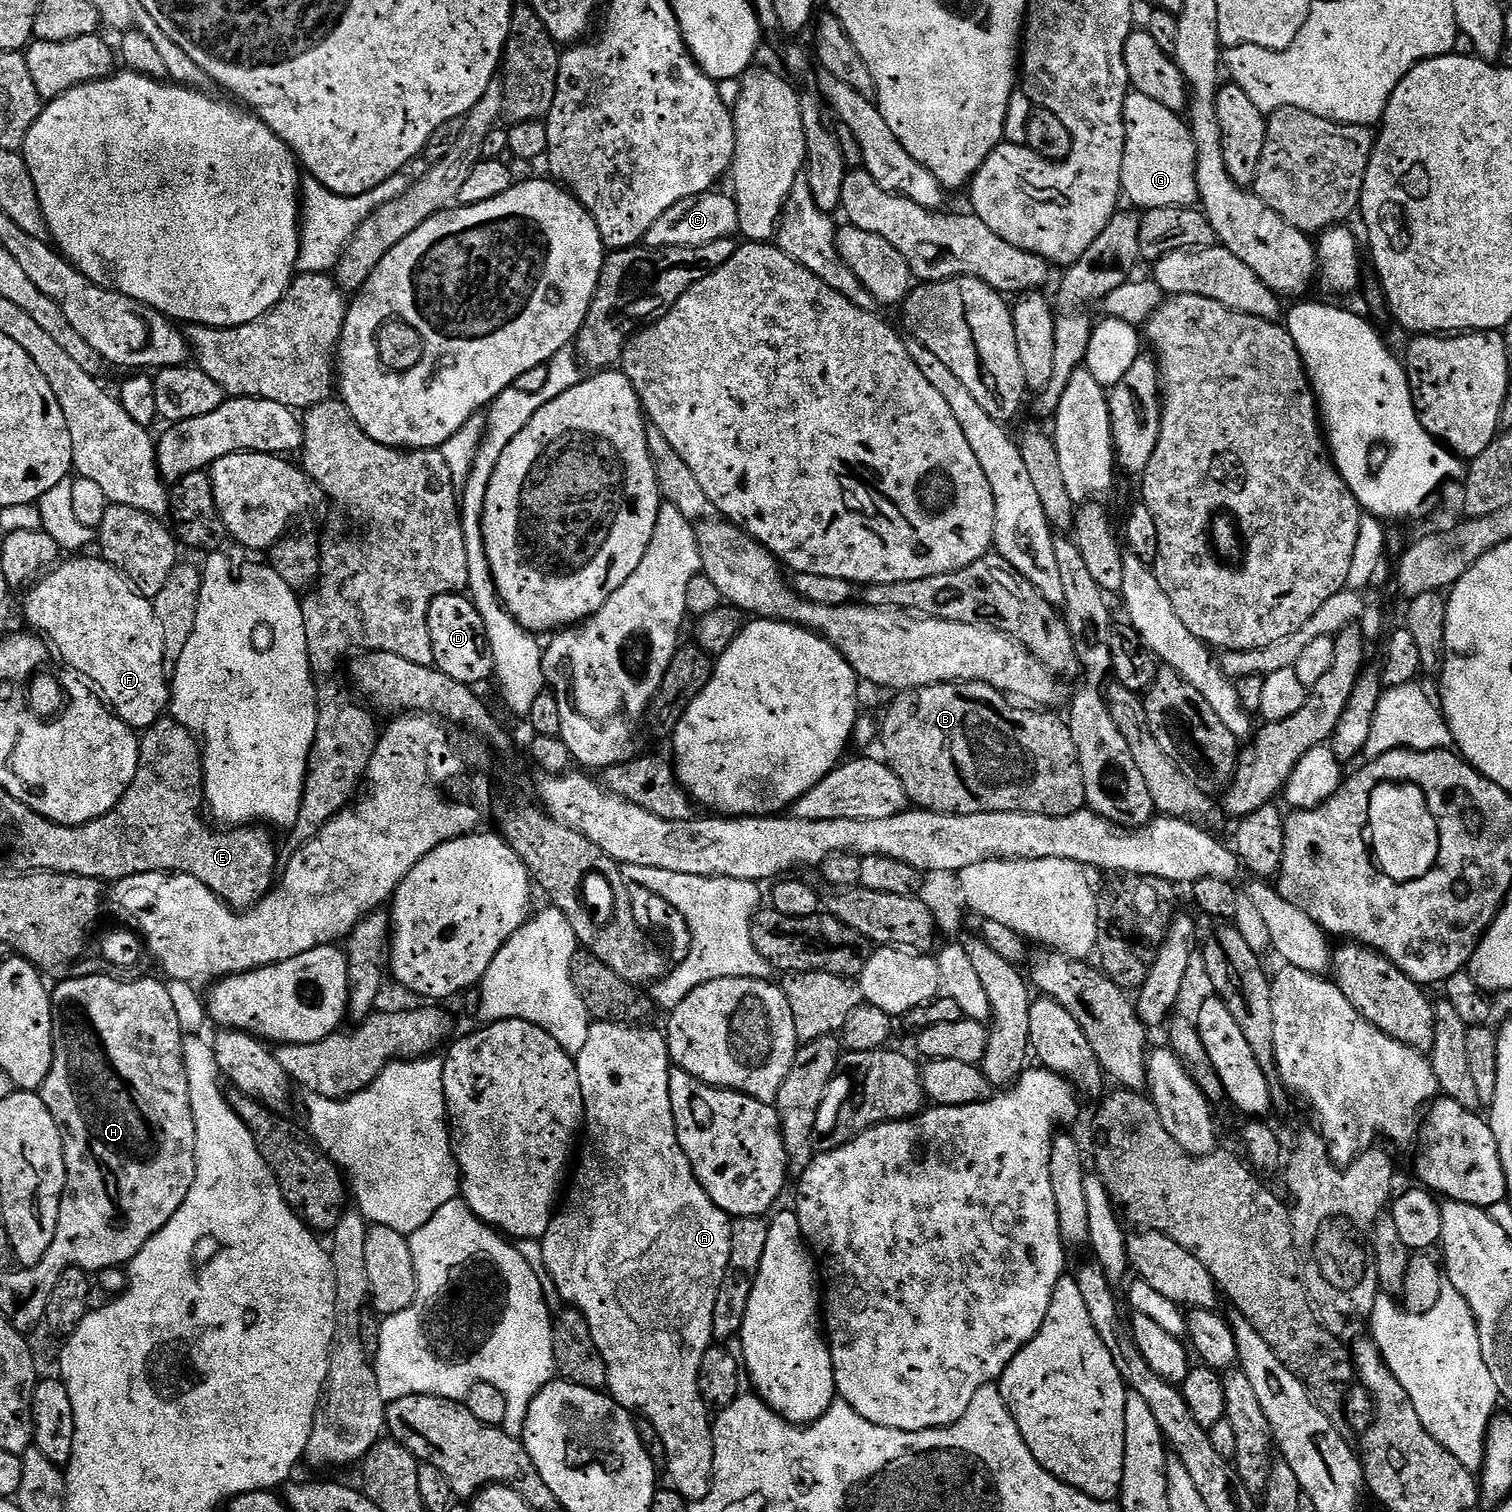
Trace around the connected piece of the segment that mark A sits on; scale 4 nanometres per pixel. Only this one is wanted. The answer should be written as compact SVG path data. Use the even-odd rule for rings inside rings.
M596 1022L596 1023L593 1023L593 1024L592 1024L592 1025L591 1025L591 1027L589 1027L589 1029L588 1029L588 1037L587 1037L587 1038L586 1038L586 1046L582 1046L582 1050L581 1050L581 1051L580 1051L580 1052L579 1052L579 1054L578 1054L578 1055L577 1055L577 1056L575 1056L575 1058L574 1058L574 1059L575 1059L575 1062L576 1062L576 1069L577 1069L577 1070L578 1070L578 1082L579 1082L579 1083L580 1083L580 1085L581 1085L581 1086L582 1086L582 1102L583 1102L583 1103L584 1103L584 1123L583 1123L583 1127L584 1127L584 1128L585 1128L585 1129L586 1129L586 1136L587 1136L587 1132L588 1132L588 1145L586 1145L586 1146L585 1146L585 1148L584 1148L584 1153L582 1153L582 1154L581 1154L581 1156L580 1156L580 1165L578 1165L578 1166L577 1166L577 1168L576 1168L576 1165L575 1165L575 1168L574 1168L574 1175L573 1175L573 1176L572 1176L572 1177L571 1177L571 1180L570 1180L570 1187L569 1187L569 1188L568 1188L568 1189L567 1189L567 1192L568 1192L568 1191L569 1191L569 1192L568 1192L568 1201L566 1201L566 1202L565 1202L565 1204L564 1204L564 1201L563 1201L563 1204L562 1204L562 1207L561 1207L561 1208L560 1208L560 1209L559 1209L559 1211L557 1211L557 1212L556 1212L556 1213L555 1213L555 1215L553 1215L553 1218L552 1218L552 1221L551 1221L551 1222L550 1222L550 1226L549 1226L549 1227L548 1227L548 1229L547 1229L547 1230L546 1230L546 1234L545 1234L545 1235L544 1235L544 1236L543 1236L543 1237L542 1237L542 1239L541 1239L541 1240L540 1240L540 1241L539 1241L539 1244L538 1244L538 1247L540 1247L540 1256L541 1256L541 1258L542 1258L542 1259L544 1259L544 1268L545 1268L545 1269L544 1269L544 1268L543 1268L543 1271L544 1271L544 1272L545 1272L545 1273L546 1273L546 1276L547 1276L547 1272L546 1272L546 1271L548 1271L548 1276L549 1276L549 1278L550 1278L550 1279L552 1279L552 1284L553 1284L553 1286L554 1286L554 1287L556 1287L556 1292L557 1292L557 1294L558 1294L558 1295L560 1295L560 1296L561 1296L561 1298L562 1298L562 1299L564 1299L564 1300L565 1300L565 1301L564 1301L564 1302L563 1302L563 1303L564 1303L564 1304L565 1304L565 1305L568 1305L568 1306L575 1306L575 1307L576 1307L576 1308L577 1308L577 1309L578 1309L578 1311L579 1311L579 1312L580 1312L580 1313L582 1313L582 1315L583 1315L583 1316L584 1316L584 1317L585 1317L585 1318L586 1318L586 1322L587 1322L587 1323L588 1323L588 1325L589 1325L589 1326L590 1326L590 1334L594 1334L594 1346L598 1346L598 1350L599 1350L599 1351L600 1351L600 1353L601 1353L601 1354L602 1354L602 1358L603 1358L603 1359L604 1359L604 1361L605 1361L605 1362L606 1362L606 1366L607 1366L607 1367L608 1367L608 1383L607 1383L607 1385L606 1385L606 1388L607 1388L607 1391L608 1391L608 1392L609 1392L609 1393L610 1393L610 1395L611 1395L611 1397L612 1397L612 1399L613 1399L613 1400L615 1400L615 1401L616 1401L616 1403L618 1403L618 1404L620 1404L620 1405L621 1405L621 1406L623 1406L623 1407L624 1407L624 1408L626 1408L626 1409L628 1409L628 1411L629 1411L629 1412L631 1412L631 1413L633 1413L633 1414L639 1414L639 1415L640 1415L640 1416L641 1416L641 1417L643 1417L643 1419L646 1419L646 1420L648 1420L648 1421L649 1421L649 1422L651 1422L651 1423L652 1423L652 1425L653 1425L653 1426L654 1426L654 1430L658 1430L658 1434L659 1434L659 1435L660 1435L660 1437L661 1437L661 1438L662 1438L662 1446L663 1446L663 1447L664 1447L664 1449L665 1449L665 1450L666 1450L666 1469L667 1469L667 1468L668 1468L668 1480L669 1480L669 1482L670 1482L670 1483L672 1483L672 1484L669 1484L669 1485L671 1485L671 1487L672 1487L672 1488L673 1488L673 1489L674 1489L674 1490L675 1490L675 1491L676 1491L676 1493L678 1493L678 1494L679 1494L679 1495L680 1495L680 1497L682 1497L682 1499L683 1499L683 1500L687 1500L687 1501L689 1501L689 1502L695 1502L695 1501L698 1501L698 1500L704 1500L704 1499L705 1499L705 1498L706 1498L706 1494L710 1494L710 1490L711 1490L711 1489L712 1489L712 1471L713 1471L713 1470L714 1470L714 1442L713 1442L713 1441L712 1441L712 1425L713 1425L713 1421L712 1421L712 1420L711 1420L711 1419L710 1419L710 1409L709 1409L709 1408L708 1408L708 1407L707 1407L707 1406L706 1406L706 1405L705 1405L705 1404L704 1404L704 1399L703 1399L703 1398L702 1398L702 1394L701 1394L701 1393L700 1393L700 1387L699 1387L699 1386L698 1386L698 1374L699 1374L699 1373L700 1373L700 1367L701 1367L701 1366L702 1366L702 1358L703 1358L703 1357L704 1357L704 1355L705 1355L705 1354L706 1354L706 1350L707 1350L707 1349L708 1349L708 1348L711 1348L711 1347L713 1347L713 1344L714 1344L714 1341L713 1341L713 1339L712 1339L712 1327L713 1327L713 1326L714 1326L714 1306L715 1306L715 1305L716 1305L716 1299L717 1299L717 1298L718 1298L718 1294L719 1294L719 1293L720 1293L720 1288L721 1288L721 1287L722 1287L722 1286L723 1286L723 1284L724 1284L724 1276L725 1276L725 1274L727 1274L727 1272L729 1272L729 1270L728 1270L728 1263L729 1263L729 1262L730 1262L730 1254L731 1254L731 1253L732 1253L732 1225L731 1225L731 1223L730 1223L730 1217L729 1217L729 1215L728 1215L728 1213L726 1213L726 1212L723 1212L723 1211L722 1211L722 1210L721 1210L721 1208L720 1208L720 1207L719 1207L719 1206L718 1206L718 1205L716 1205L716 1203L715 1203L715 1202L714 1202L714 1201L713 1201L713 1200L712 1200L712 1199L711 1199L711 1198L709 1198L709 1196L708 1196L708 1195L707 1195L707 1194L706 1194L706 1190L705 1190L705 1189L704 1189L704 1188L703 1188L703 1187L702 1187L702 1186L701 1186L701 1184L700 1184L700 1183L699 1183L699 1182L698 1182L698 1178L697 1178L697 1177L696 1177L696 1176L695 1176L695 1174L694 1174L694 1173L692 1173L692 1164L691 1164L691 1163L690 1163L690 1161L689 1161L689 1160L688 1160L688 1159L687 1159L687 1158L686 1158L686 1154L685 1154L685 1153L684 1153L684 1151L683 1151L683 1150L682 1150L682 1146L681 1146L681 1145L680 1145L680 1143L679 1143L679 1142L678 1142L678 1138L677 1138L677 1137L676 1137L676 1127L675 1127L675 1126L674 1126L674 1114L673 1114L673 1113L672 1113L672 1107L671 1107L671 1106L670 1106L670 1074L671 1074L671 1073L672 1073L672 1071L673 1071L673 1070L674 1070L674 1068L673 1068L673 1065L672 1065L672 1064L671 1064L671 1063L670 1063L670 1061L669 1061L669 1059L668 1059L668 1042L667 1042L667 1039L666 1039L666 1036L665 1036L665 1033L664 1033L664 1032L663 1032L663 1031L660 1031L660 1032L651 1032L651 1030L650 1030L650 1029L651 1029L651 1027L648 1027L648 1026L629 1026L629 1025L627 1025L627 1024L605 1024L605 1023L603 1023L603 1022Z

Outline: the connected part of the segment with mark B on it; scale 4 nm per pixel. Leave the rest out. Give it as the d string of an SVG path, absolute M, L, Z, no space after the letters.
M957 682L955 684L935 684L925 688L910 688L907 692L899 693L897 700L888 708L884 716L884 724L879 725L878 740L884 743L883 759L888 767L898 774L902 786L908 791L909 801L917 809L925 812L945 812L951 816L965 816L979 812L1029 812L1043 816L1069 816L1085 807L1086 786L1082 778L1082 766L1078 762L1078 750L1074 746L1074 734L1070 734L1067 723L1056 716L1051 716L1048 710L1029 710L1017 706L1004 693L994 690L985 684L975 682Z

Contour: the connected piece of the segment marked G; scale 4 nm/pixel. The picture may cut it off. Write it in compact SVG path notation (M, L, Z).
M1132 90L1124 103L1124 125L1126 146L1120 179L1123 199L1137 204L1132 206L1140 210L1193 207L1199 201L1200 191L1196 181L1196 147L1185 117Z

